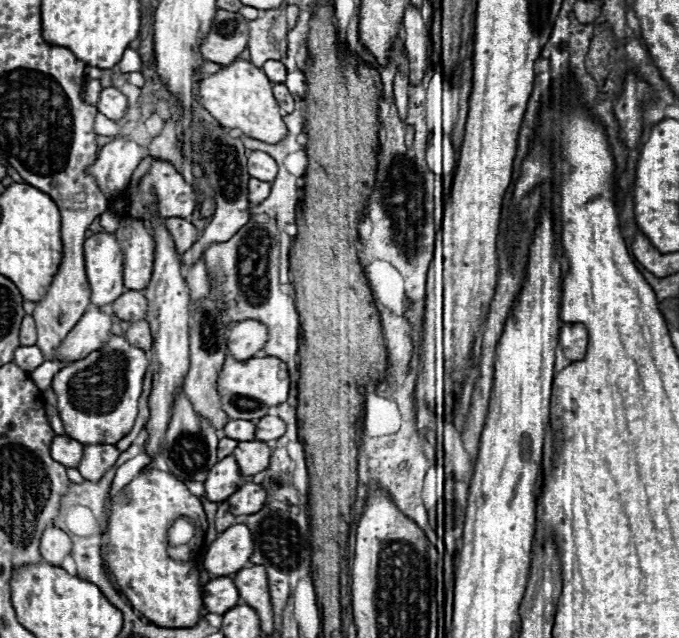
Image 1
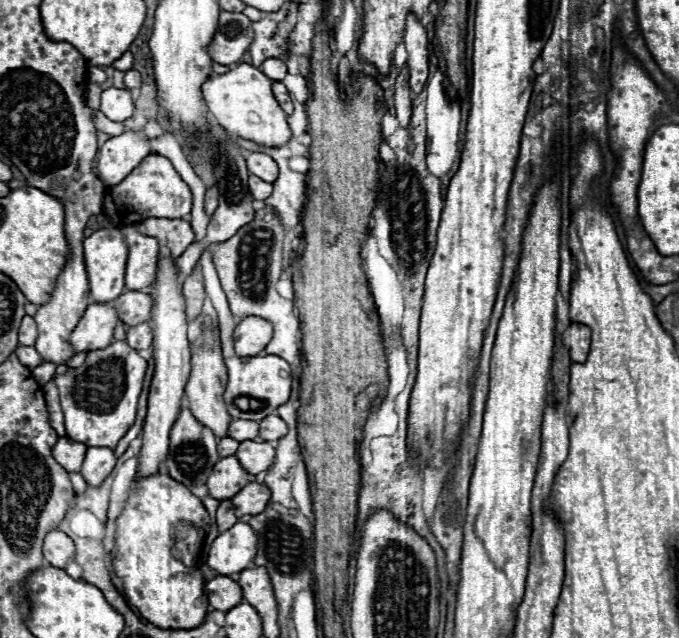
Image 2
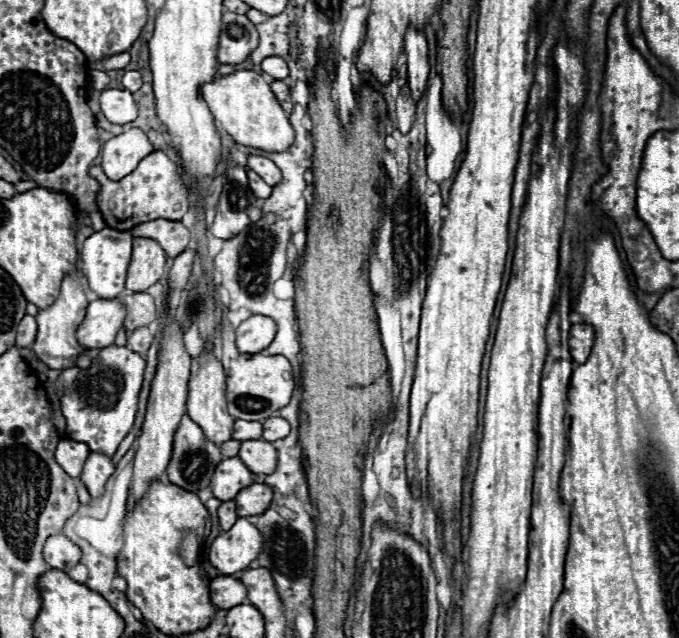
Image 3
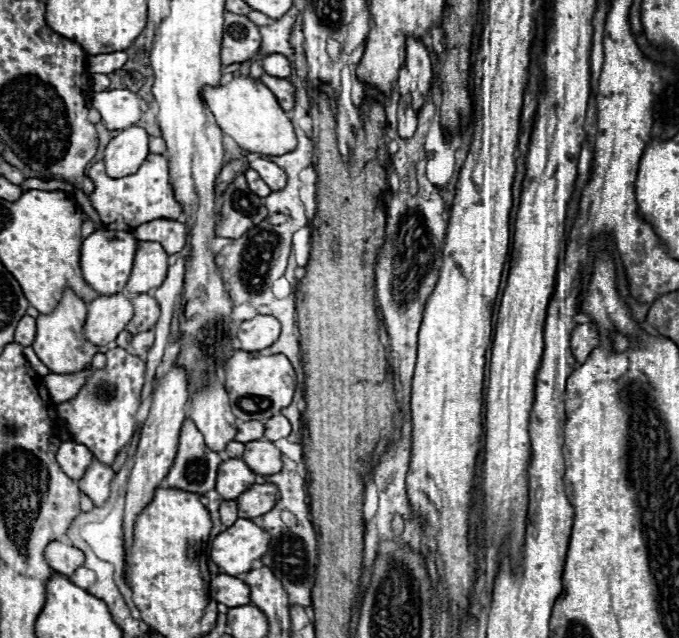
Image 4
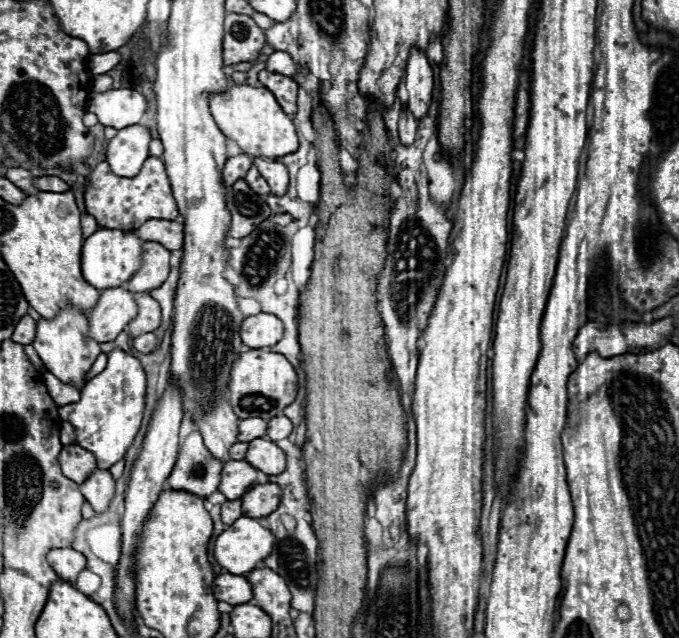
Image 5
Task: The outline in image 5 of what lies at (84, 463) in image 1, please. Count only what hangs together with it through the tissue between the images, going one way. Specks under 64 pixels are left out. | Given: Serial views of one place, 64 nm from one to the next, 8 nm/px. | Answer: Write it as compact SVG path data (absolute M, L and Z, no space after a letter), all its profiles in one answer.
M96 468L82 484L80 492L92 504L94 512L104 512L114 498L114 478L108 470Z

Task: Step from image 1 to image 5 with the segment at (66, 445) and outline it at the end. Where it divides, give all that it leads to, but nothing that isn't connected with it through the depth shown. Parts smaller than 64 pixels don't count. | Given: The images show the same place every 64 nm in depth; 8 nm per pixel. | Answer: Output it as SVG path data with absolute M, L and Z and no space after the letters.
M78 444L64 446L62 452L60 452L60 456L58 456L58 460L60 460L64 476L68 476L70 480L74 480L76 484L82 484L92 474L92 468L96 468L94 454L88 452L88 450L84 450Z

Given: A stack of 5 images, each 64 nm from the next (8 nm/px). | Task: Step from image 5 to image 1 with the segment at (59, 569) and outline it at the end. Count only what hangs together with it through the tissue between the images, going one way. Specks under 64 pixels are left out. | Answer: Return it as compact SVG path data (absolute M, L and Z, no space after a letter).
M48 526L42 532L42 538L40 538L40 554L42 554L42 558L46 562L60 566L62 560L64 560L64 556L70 554L70 550L72 550L72 542L70 542L68 534L62 532L60 528Z

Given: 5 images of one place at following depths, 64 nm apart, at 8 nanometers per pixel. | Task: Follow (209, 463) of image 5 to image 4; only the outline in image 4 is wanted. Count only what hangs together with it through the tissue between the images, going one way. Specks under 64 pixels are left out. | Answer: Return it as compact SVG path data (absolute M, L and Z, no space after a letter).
M186 420L180 430L178 452L166 482L170 488L184 488L186 492L202 494L214 490L220 462L220 454L210 450L200 430Z

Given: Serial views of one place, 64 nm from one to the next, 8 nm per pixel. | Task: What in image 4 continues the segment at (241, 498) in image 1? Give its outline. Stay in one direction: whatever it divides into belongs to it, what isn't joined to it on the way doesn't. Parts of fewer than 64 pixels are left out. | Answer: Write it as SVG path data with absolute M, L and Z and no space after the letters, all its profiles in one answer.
M252 484L246 492L242 492L238 500L238 516L256 518L270 512L276 504L276 486L274 484Z

